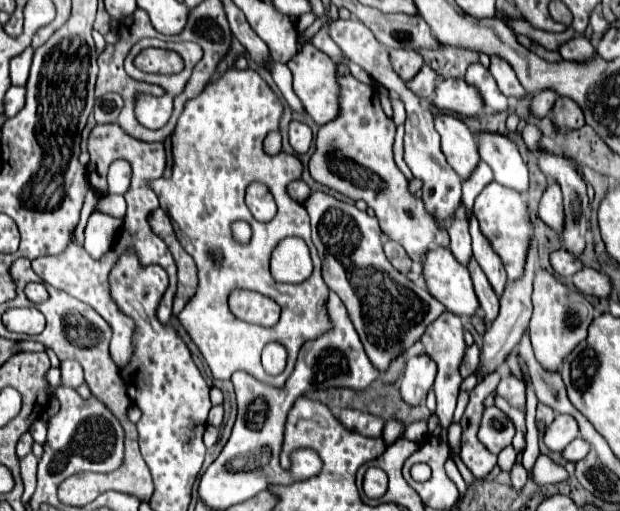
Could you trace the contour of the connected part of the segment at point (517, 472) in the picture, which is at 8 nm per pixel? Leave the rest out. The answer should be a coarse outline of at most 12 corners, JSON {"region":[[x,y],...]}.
{"region":[[520,463],[510,471],[514,489],[522,491],[528,473]]}

